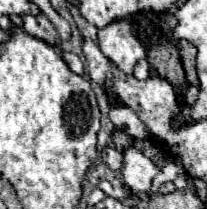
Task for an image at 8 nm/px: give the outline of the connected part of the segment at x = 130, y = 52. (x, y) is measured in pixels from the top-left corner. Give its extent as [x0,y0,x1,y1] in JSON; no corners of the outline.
[98,20,146,74]

